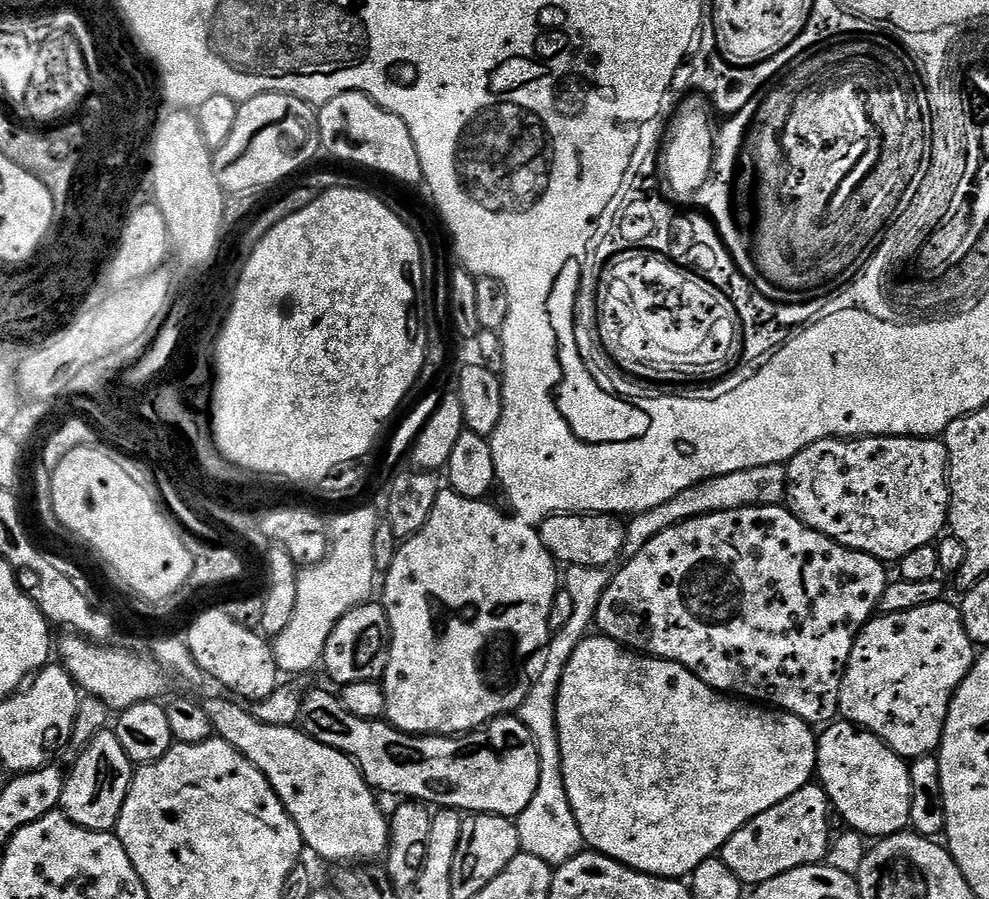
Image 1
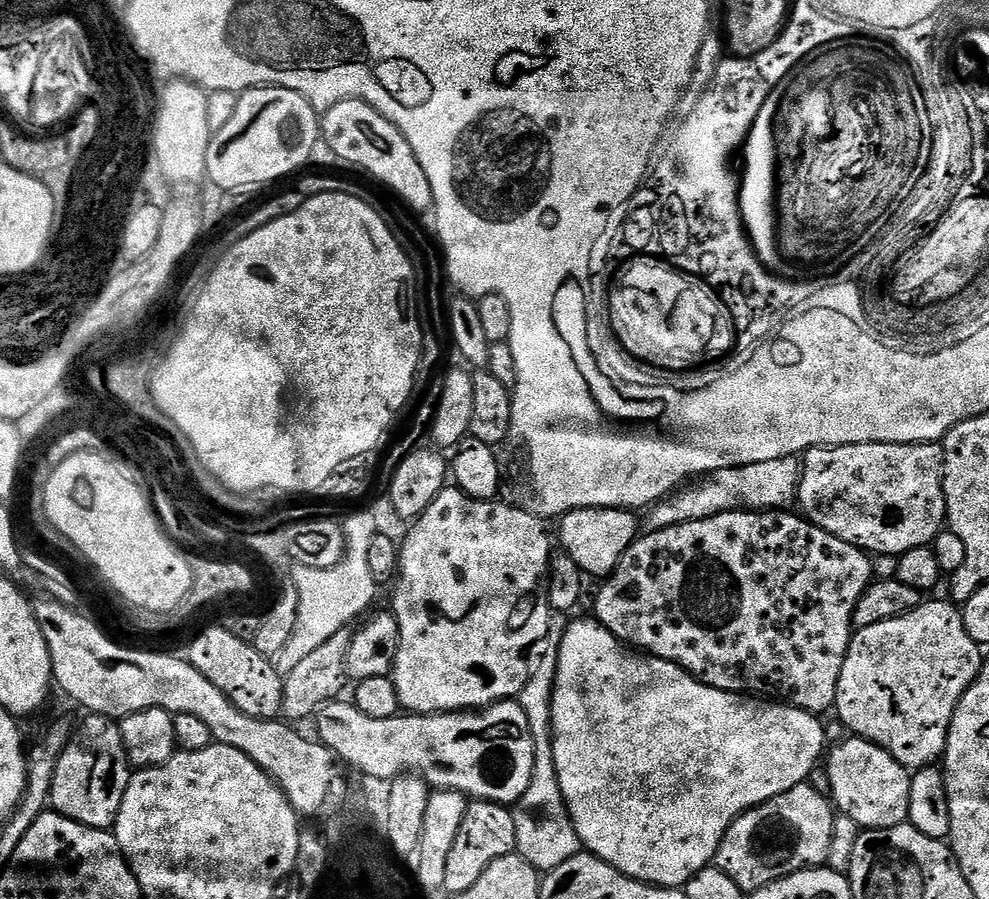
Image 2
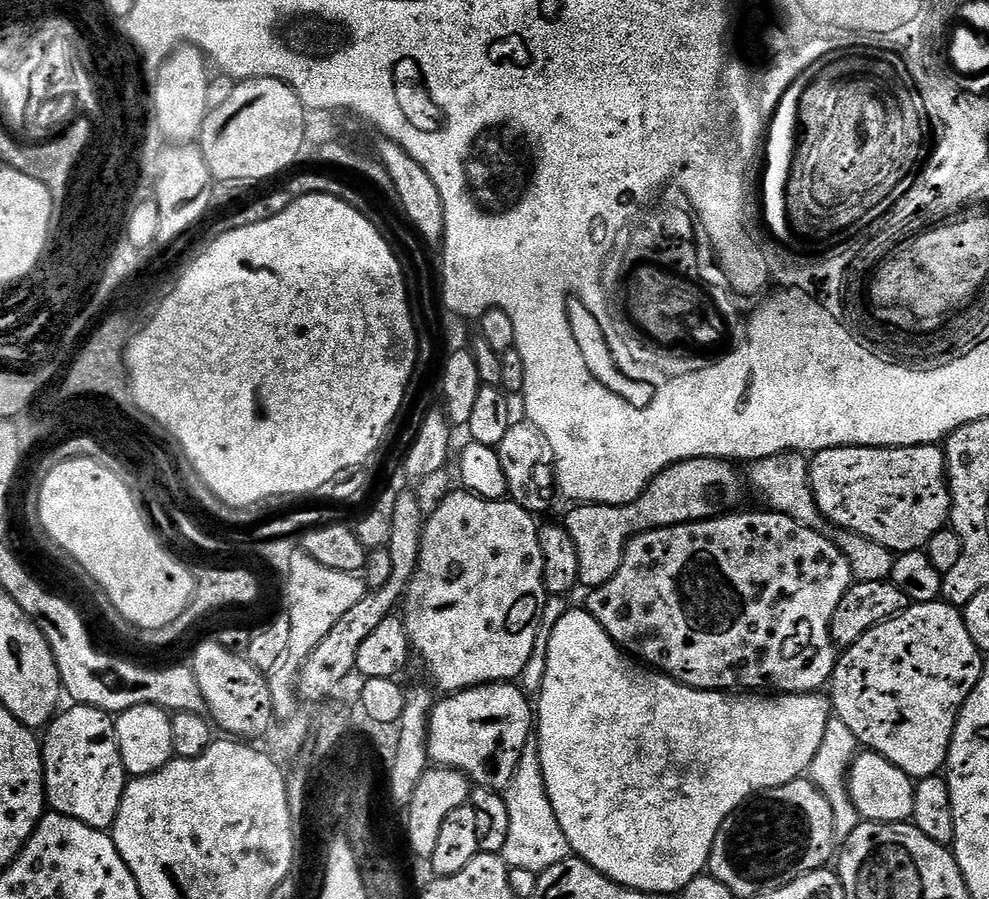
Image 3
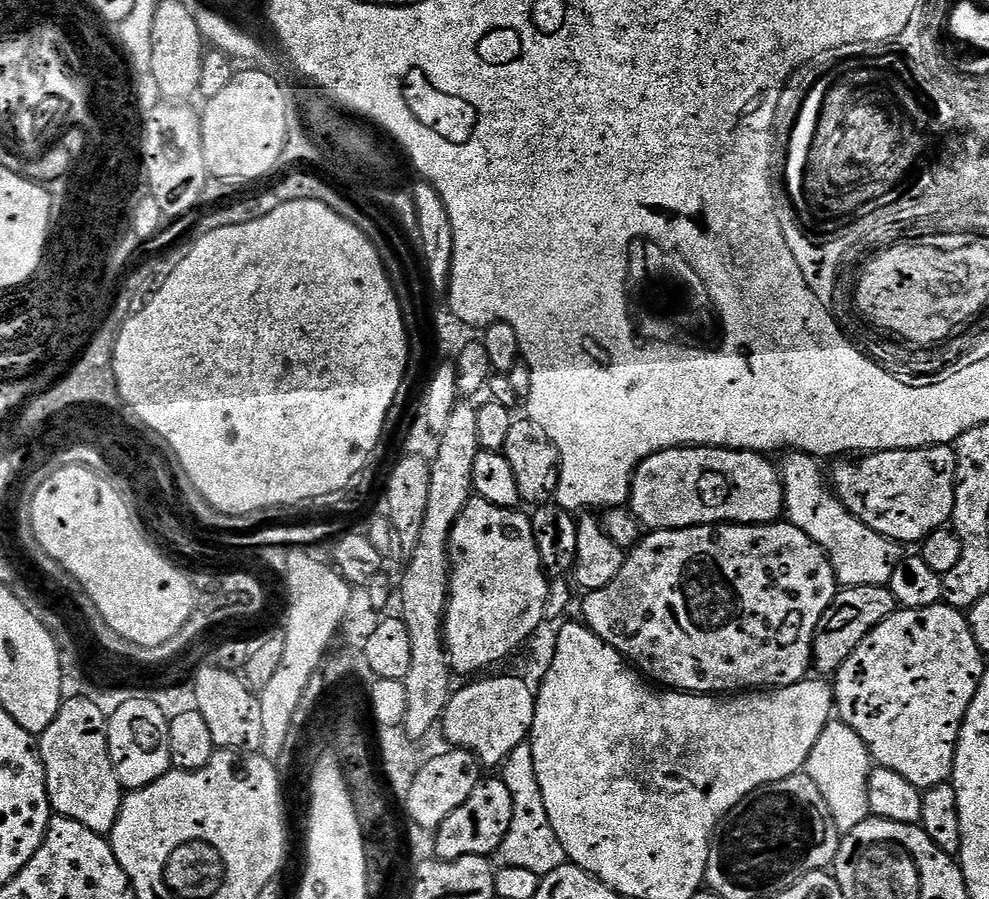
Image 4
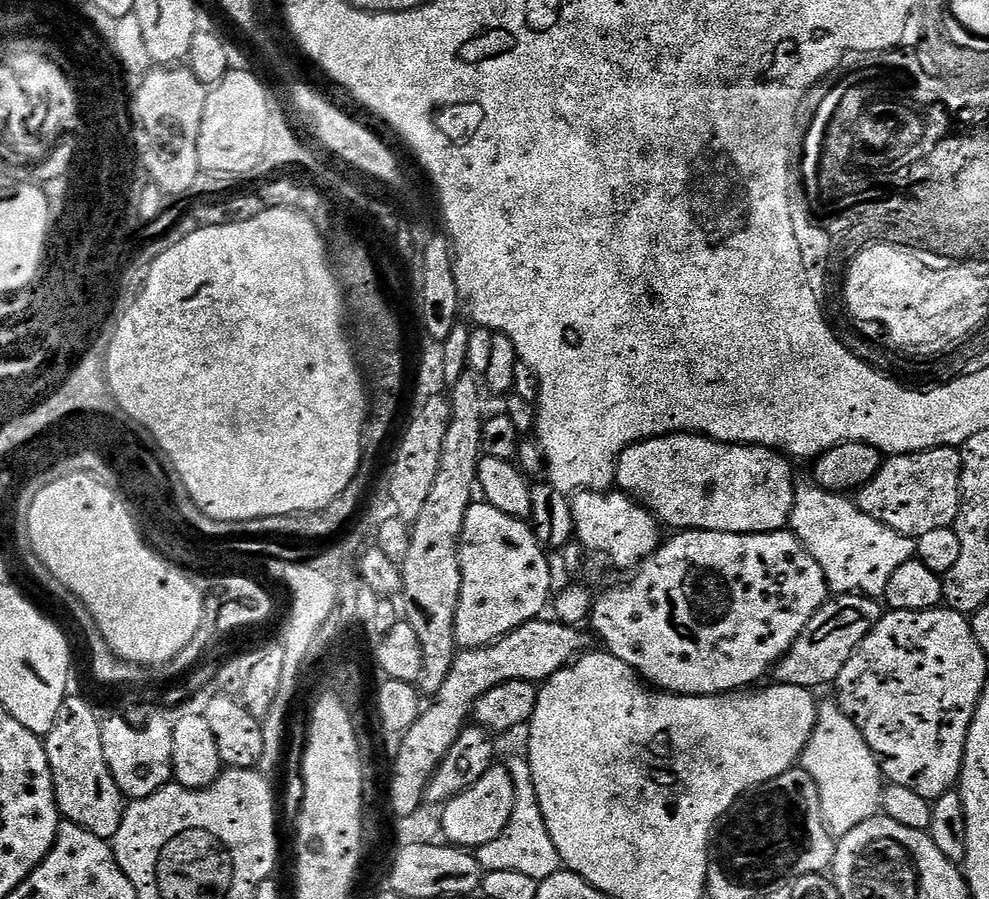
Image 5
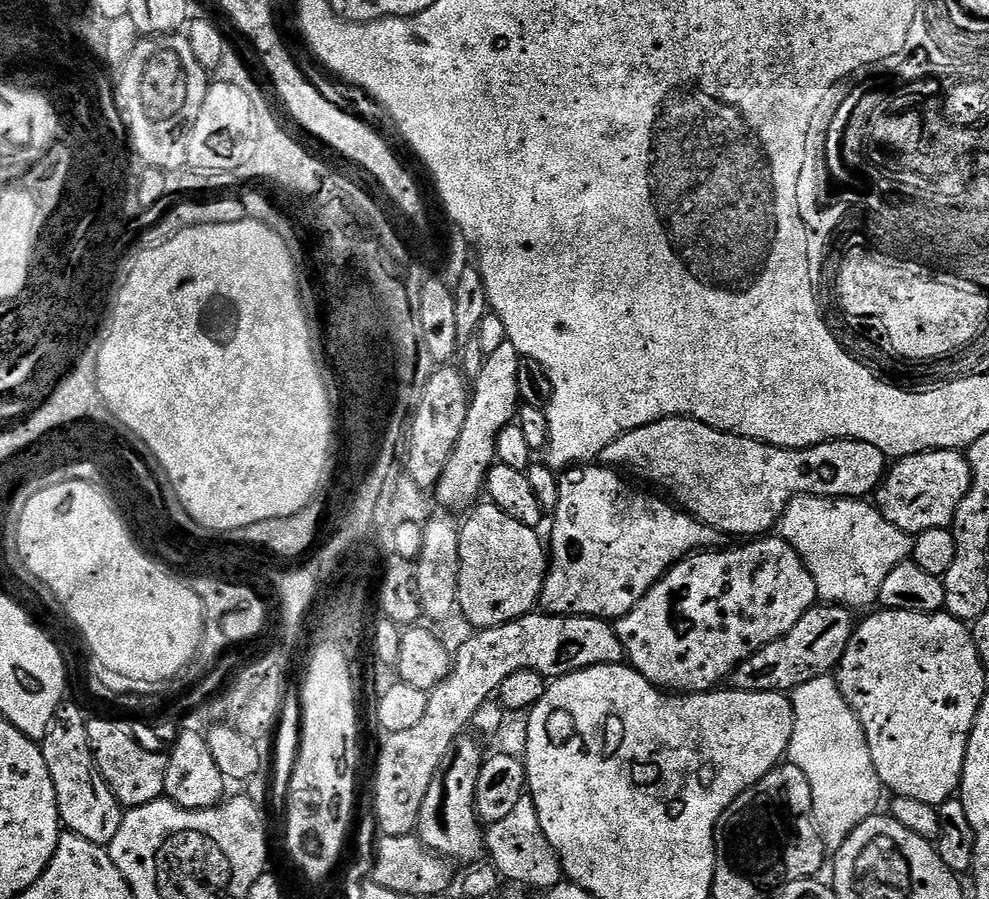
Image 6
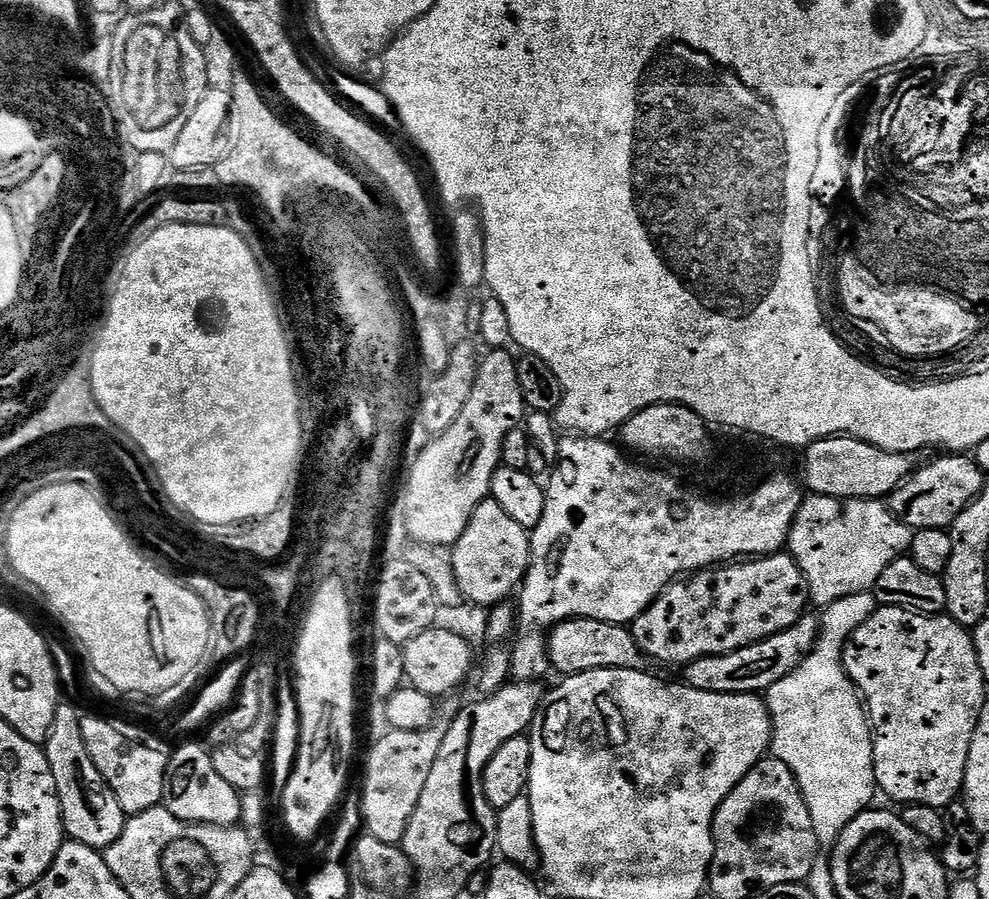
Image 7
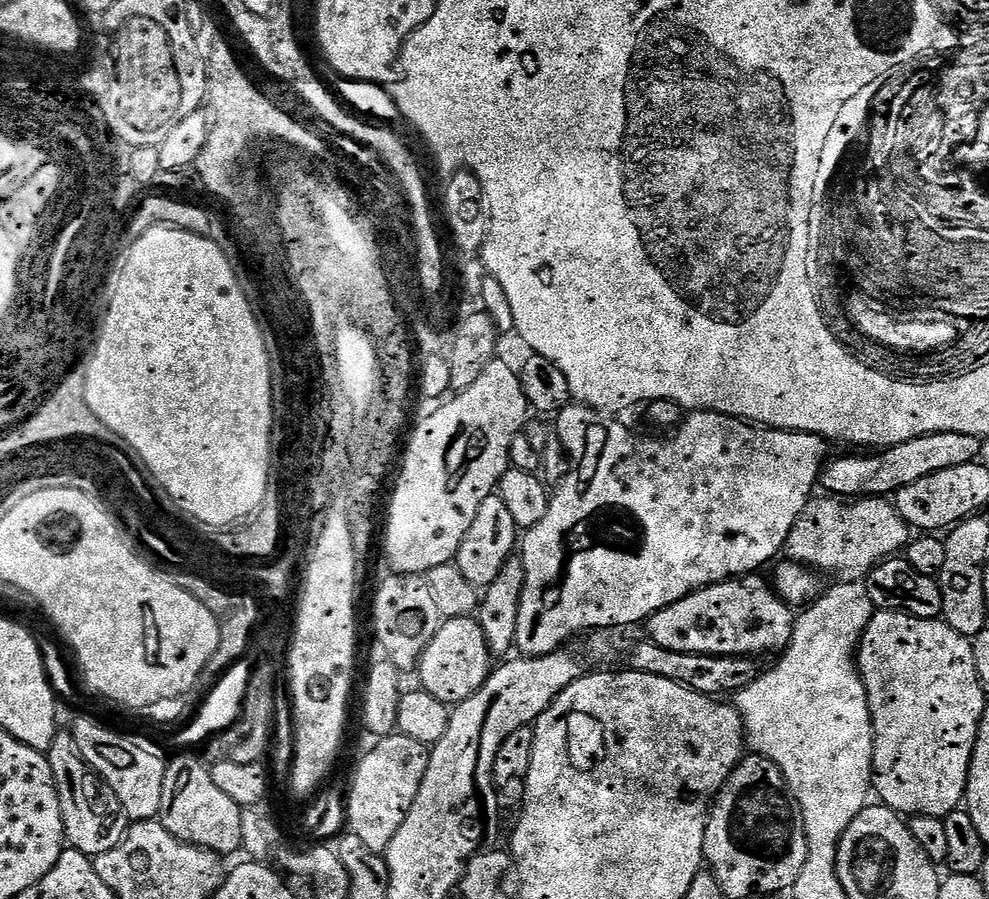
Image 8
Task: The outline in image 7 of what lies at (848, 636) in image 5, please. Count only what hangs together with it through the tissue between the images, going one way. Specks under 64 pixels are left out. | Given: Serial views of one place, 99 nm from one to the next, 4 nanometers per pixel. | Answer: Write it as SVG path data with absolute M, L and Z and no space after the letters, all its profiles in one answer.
M805 614L794 626L790 626L762 642L754 642L750 646L726 654L703 656L695 660L693 664L683 665L684 676L682 676L682 680L689 688L706 690L710 694L764 694L767 693L770 686L774 686L774 682L782 682L782 678L791 674L811 654L812 647L816 645L819 636L820 620L817 617L812 617L811 614Z

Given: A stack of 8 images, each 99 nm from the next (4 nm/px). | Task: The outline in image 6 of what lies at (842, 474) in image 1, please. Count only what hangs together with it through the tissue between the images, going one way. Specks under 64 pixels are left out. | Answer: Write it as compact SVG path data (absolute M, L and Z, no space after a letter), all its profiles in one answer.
M938 448L934 452L919 452L902 456L887 469L874 493L875 507L903 532L925 532L935 528L951 528L952 519L972 485L972 471L963 451Z

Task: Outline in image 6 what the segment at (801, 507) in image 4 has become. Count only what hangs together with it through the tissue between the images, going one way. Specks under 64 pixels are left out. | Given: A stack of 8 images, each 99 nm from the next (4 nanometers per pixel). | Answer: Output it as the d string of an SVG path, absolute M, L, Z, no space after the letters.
M796 496L780 515L779 539L784 540L800 556L800 561L814 578L816 595L823 603L840 604L843 608L871 609L879 601L882 582L886 582L894 566L905 563L912 554L913 533L898 530L894 522L886 522L879 508L860 498Z

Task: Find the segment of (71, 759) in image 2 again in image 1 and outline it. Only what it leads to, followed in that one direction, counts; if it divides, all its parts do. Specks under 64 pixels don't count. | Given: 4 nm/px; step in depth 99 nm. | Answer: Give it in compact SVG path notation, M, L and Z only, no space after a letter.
M101 730L85 745L83 745L76 765L64 777L64 789L59 805L59 811L72 824L82 826L95 832L112 832L118 818L122 814L122 802L126 802L126 794L130 790L130 782L134 765L132 760L122 750L122 742L118 742L115 731Z

